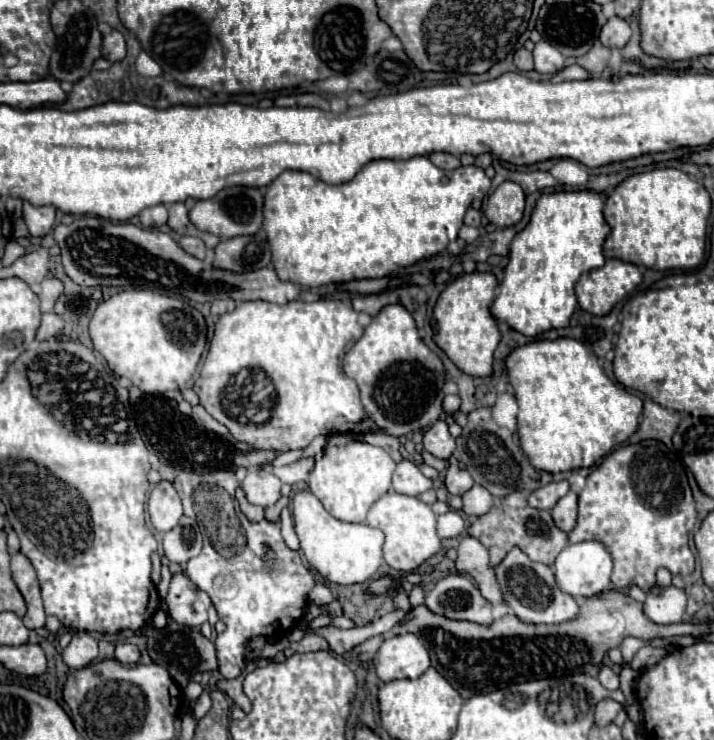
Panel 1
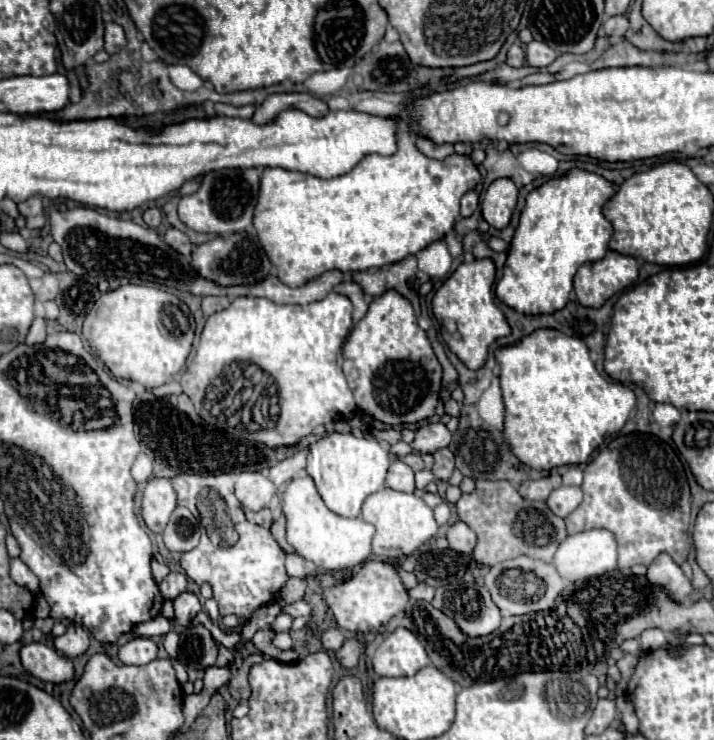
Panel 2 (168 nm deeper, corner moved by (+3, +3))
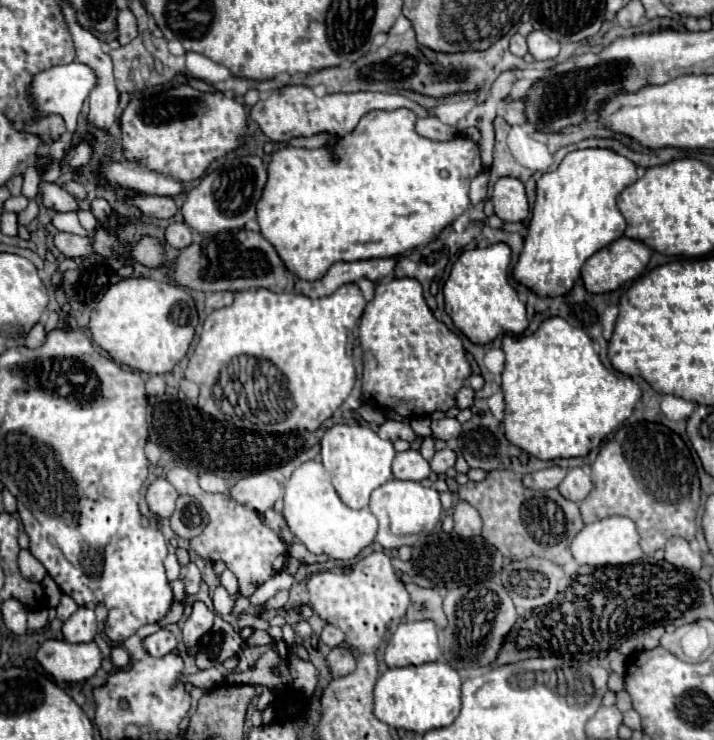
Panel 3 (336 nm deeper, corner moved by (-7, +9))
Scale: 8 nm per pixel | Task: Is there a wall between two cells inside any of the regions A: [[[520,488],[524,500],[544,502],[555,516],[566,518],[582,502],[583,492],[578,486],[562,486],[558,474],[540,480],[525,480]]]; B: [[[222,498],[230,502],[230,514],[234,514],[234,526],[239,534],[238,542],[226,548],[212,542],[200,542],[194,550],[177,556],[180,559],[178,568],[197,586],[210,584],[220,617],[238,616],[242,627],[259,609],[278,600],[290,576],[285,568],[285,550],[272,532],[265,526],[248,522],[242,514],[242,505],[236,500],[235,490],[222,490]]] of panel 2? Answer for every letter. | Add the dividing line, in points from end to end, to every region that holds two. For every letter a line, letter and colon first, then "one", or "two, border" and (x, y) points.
A: two, border (561, 486), (558, 486), (546, 498), (546, 502)
B: one

